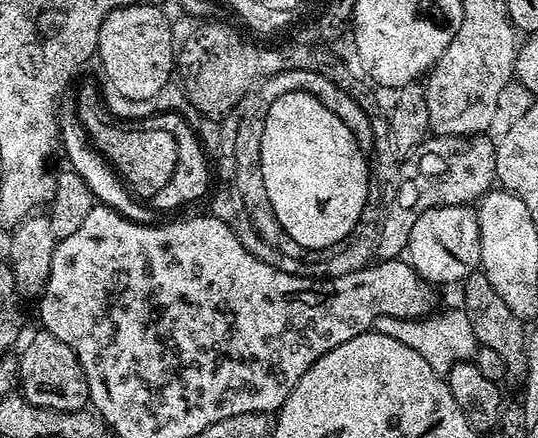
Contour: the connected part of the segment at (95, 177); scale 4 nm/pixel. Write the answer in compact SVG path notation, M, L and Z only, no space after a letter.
M68 89L60 96L57 104L57 128L61 151L64 151L69 161L68 166L70 170L81 175L81 179L85 180L95 199L100 204L106 205L116 213L124 215L129 221L141 224L156 224L158 222L158 210L133 197L117 171L92 145L92 142L89 140L89 133L83 127L82 120L79 119L76 90Z

